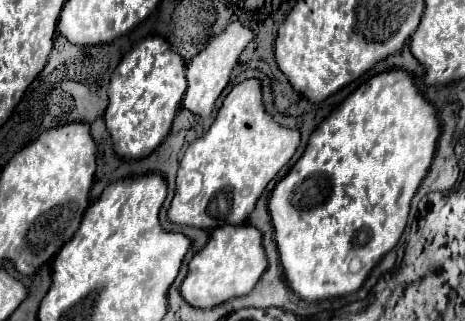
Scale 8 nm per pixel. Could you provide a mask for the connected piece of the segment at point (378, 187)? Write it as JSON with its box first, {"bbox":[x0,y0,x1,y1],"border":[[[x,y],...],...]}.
{"bbox":[267,69,439,301],"border":[[[403,69],[371,77],[323,119],[313,131],[305,153],[275,185],[267,203],[283,275],[299,299],[319,301],[341,297],[363,285],[369,271],[403,235],[411,199],[429,171],[437,139],[439,121],[435,109]]]}

